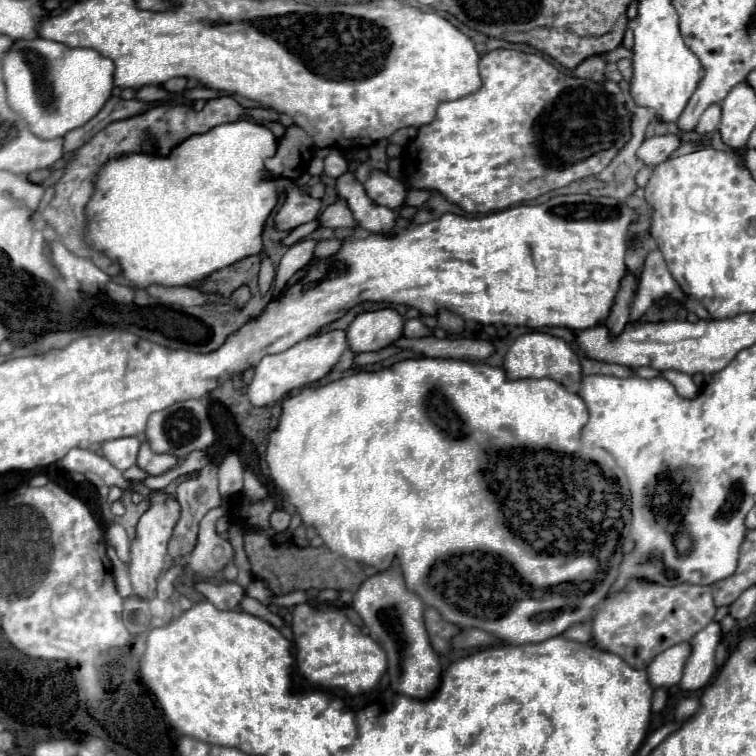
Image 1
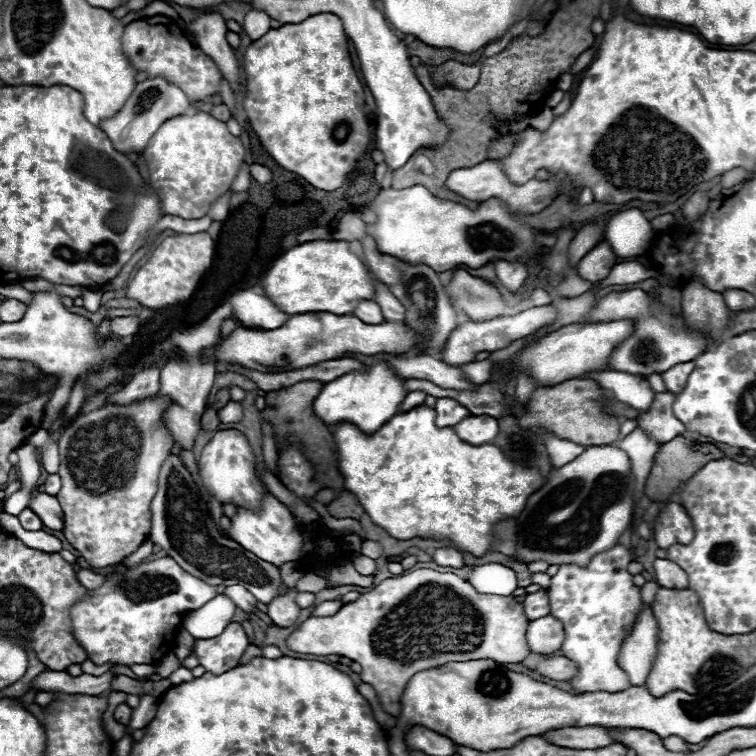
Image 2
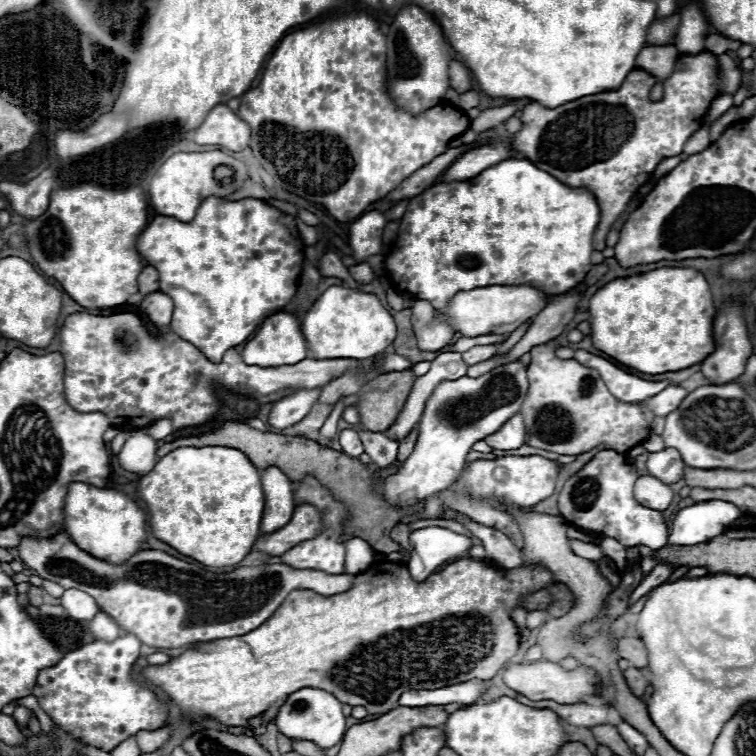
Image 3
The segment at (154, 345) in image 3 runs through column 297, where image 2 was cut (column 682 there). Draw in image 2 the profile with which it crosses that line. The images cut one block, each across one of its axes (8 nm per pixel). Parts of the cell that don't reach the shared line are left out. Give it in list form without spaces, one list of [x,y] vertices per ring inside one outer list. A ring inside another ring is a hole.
[[[690,361],[688,364],[676,364],[668,372],[664,372],[664,384],[666,384],[666,390],[668,392],[674,392],[674,394],[678,394],[678,392],[682,392],[684,390],[684,386],[686,386],[686,382],[688,382],[688,376],[690,376],[690,372],[694,370],[695,362]]]

